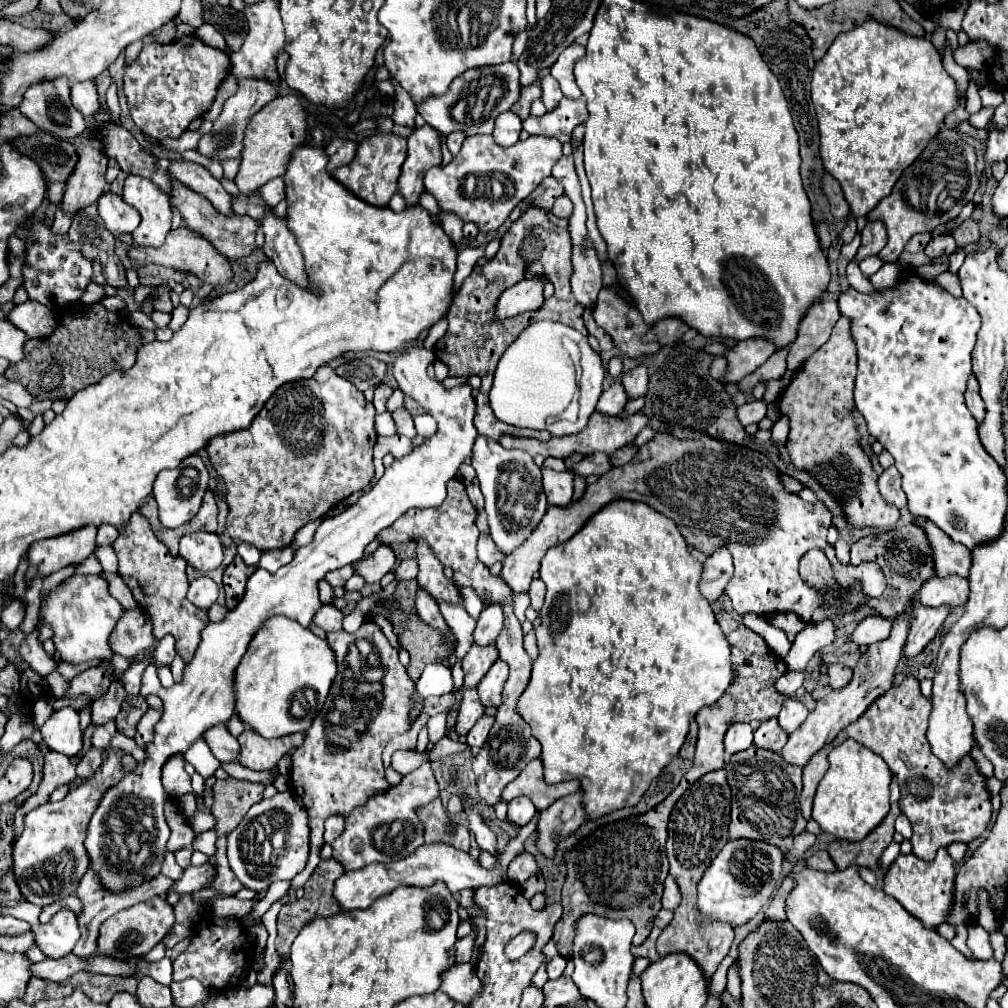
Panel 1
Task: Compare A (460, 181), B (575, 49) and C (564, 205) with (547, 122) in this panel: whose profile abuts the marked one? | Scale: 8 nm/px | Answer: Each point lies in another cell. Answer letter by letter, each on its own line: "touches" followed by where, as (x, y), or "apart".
A: touches (548, 137)
B: touches (572, 98)
C: apart

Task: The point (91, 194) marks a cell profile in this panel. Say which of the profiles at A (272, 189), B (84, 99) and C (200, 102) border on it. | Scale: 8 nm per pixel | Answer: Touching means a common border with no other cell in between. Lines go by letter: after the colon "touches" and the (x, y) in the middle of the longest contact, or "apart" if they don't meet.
A: apart
B: touches (94, 114)
C: apart

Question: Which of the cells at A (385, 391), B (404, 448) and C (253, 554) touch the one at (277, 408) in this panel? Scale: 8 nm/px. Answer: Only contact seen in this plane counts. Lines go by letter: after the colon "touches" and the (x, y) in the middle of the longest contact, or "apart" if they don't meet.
A: touches (375, 406)
B: touches (373, 461)
C: touches (252, 545)

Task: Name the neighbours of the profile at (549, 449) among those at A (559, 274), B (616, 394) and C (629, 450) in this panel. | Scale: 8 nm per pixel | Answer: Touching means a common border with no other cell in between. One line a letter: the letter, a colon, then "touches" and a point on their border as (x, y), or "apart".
A: touches (511, 435)
B: touches (605, 412)
C: touches (622, 446)

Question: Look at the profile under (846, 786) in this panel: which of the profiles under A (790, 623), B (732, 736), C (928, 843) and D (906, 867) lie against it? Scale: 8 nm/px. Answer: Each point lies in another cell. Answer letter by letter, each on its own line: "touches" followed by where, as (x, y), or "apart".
A: apart
B: apart
C: touches (827, 764)
D: apart

